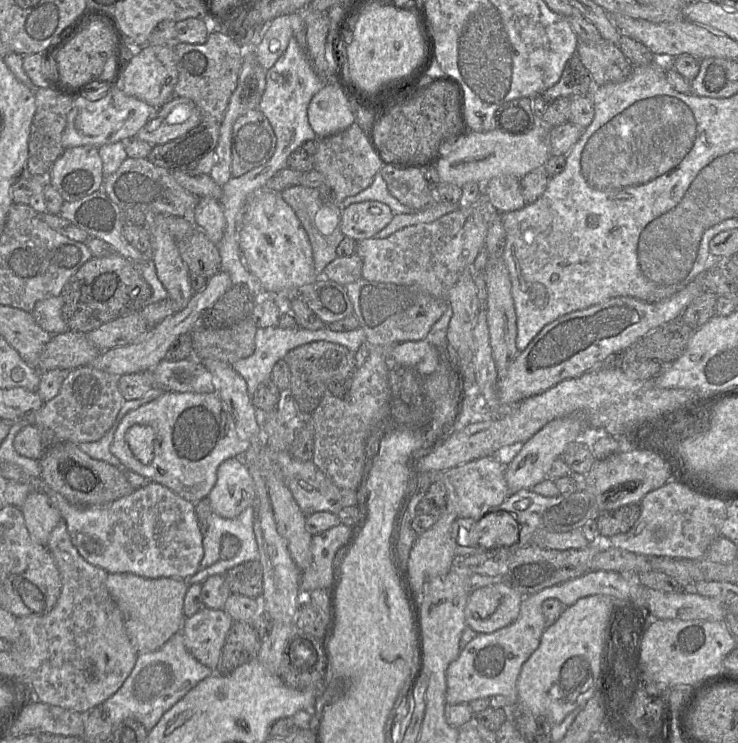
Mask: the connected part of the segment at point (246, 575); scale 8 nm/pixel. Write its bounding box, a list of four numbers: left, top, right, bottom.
[224,561,263,598]

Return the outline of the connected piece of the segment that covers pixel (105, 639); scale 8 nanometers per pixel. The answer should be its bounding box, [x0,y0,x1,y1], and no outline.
[10,521,139,713]

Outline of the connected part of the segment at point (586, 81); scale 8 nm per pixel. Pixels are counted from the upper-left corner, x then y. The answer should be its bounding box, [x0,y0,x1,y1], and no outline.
[540,54,594,102]

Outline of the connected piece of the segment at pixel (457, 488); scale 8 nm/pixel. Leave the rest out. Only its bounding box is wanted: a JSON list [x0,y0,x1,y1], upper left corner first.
[440,454,509,519]

